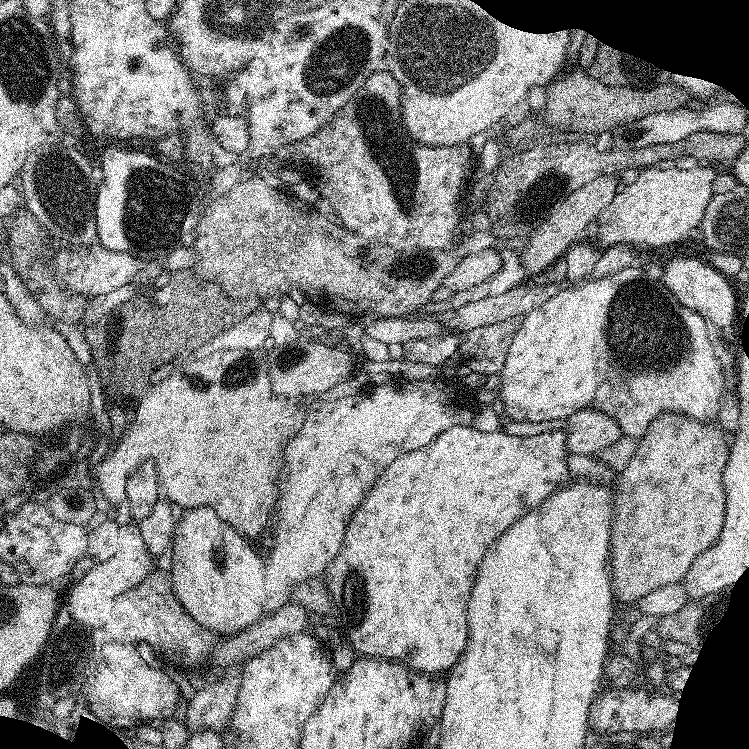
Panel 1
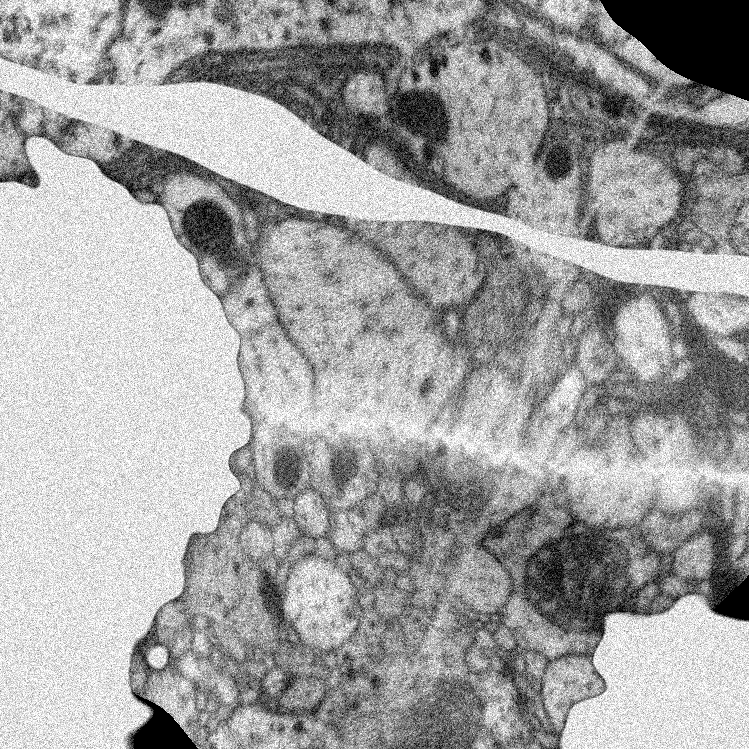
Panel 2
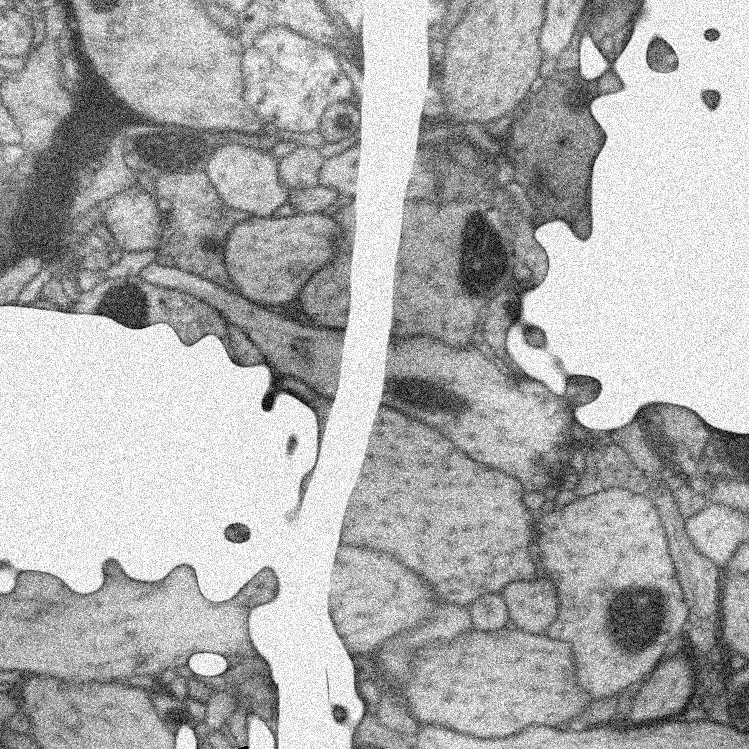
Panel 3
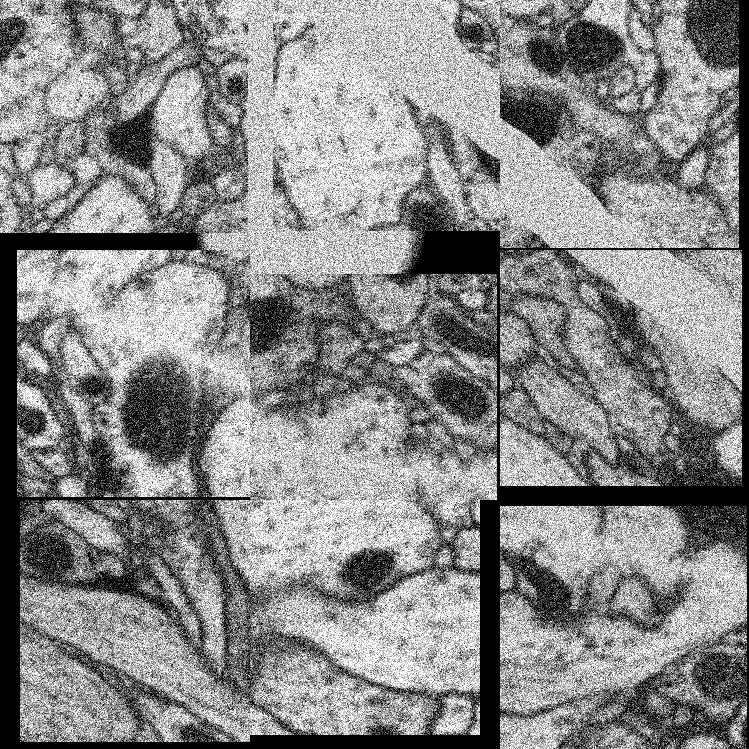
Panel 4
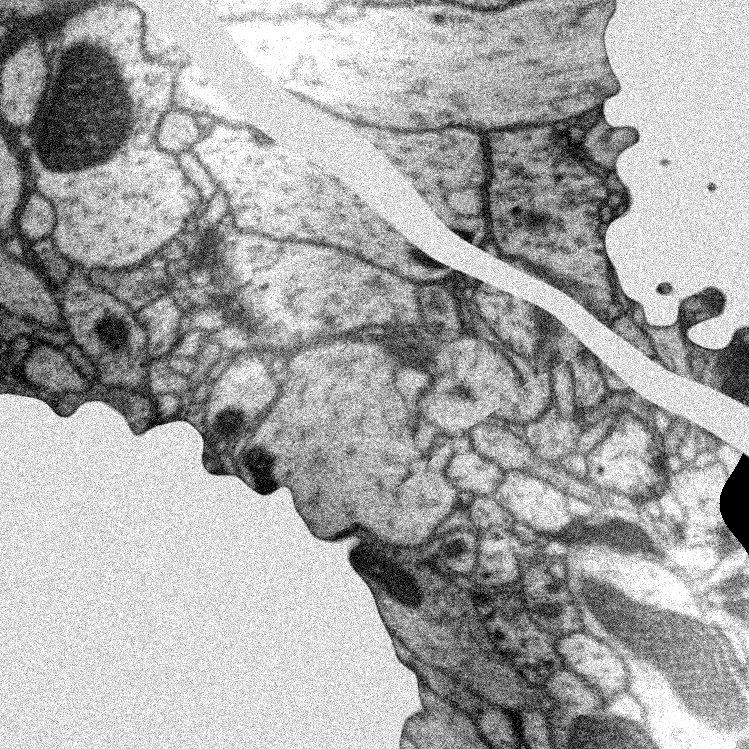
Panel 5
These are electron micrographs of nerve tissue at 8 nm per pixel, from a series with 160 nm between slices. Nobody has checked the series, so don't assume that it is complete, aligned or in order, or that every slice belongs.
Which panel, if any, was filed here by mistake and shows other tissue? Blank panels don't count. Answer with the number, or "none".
2

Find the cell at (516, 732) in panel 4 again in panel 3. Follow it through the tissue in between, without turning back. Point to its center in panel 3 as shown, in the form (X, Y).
(620, 603)

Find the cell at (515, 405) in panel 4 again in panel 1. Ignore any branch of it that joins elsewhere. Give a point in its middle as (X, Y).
(485, 346)

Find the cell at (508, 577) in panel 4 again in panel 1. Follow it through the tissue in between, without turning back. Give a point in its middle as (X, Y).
(590, 430)

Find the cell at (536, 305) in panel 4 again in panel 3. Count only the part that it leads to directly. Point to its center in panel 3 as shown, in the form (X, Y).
(682, 424)

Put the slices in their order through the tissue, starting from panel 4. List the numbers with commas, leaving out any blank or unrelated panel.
4, 5, 1, 3

